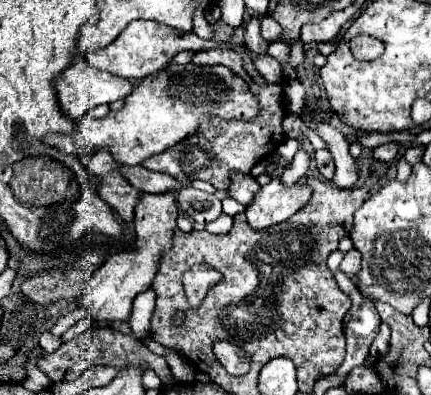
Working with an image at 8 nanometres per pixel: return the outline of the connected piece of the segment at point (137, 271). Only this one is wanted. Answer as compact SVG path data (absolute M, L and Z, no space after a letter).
M142 193L134 209L134 215L136 215L134 247L126 253L110 255L104 261L104 265L98 271L94 271L94 275L88 281L88 295L82 299L82 305L86 305L92 311L92 317L96 319L96 327L110 327L110 321L128 321L134 297L150 289L152 277L156 277L156 269L160 265L160 257L164 249L172 245L172 233L176 229L176 217L178 217L176 195L174 193L160 193L160 195Z

